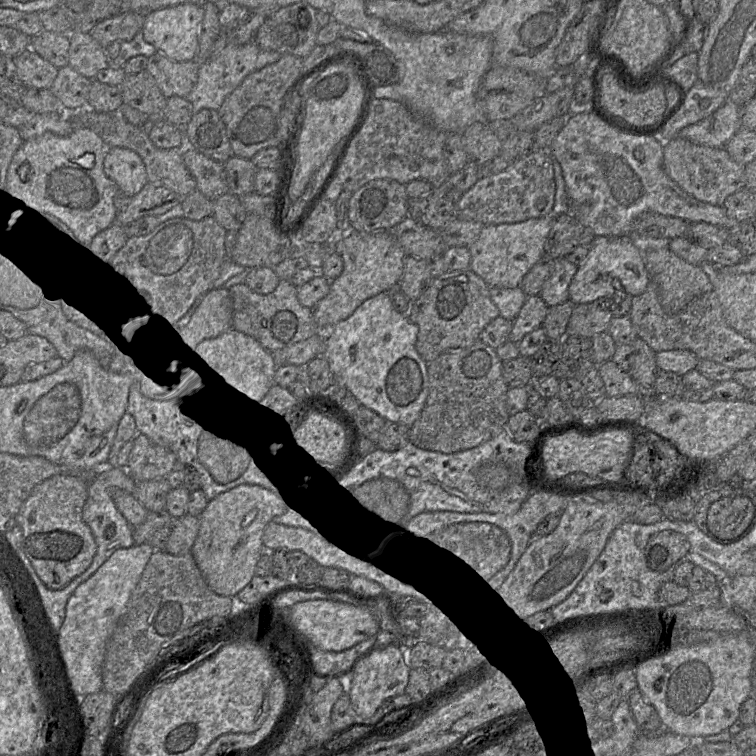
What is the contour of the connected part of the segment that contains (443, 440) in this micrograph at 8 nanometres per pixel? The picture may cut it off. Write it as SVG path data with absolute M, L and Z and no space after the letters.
M477 340L471 346L449 350L427 362L428 396L418 419L407 429L407 439L416 447L451 454L474 448L505 430L508 385L502 374L503 361L496 349Z

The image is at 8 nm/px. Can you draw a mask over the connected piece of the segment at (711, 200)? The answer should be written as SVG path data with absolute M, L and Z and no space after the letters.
M681 137L663 143L663 168L686 193L708 204L723 206L725 199L745 186L745 165L735 162L724 147L695 144Z

